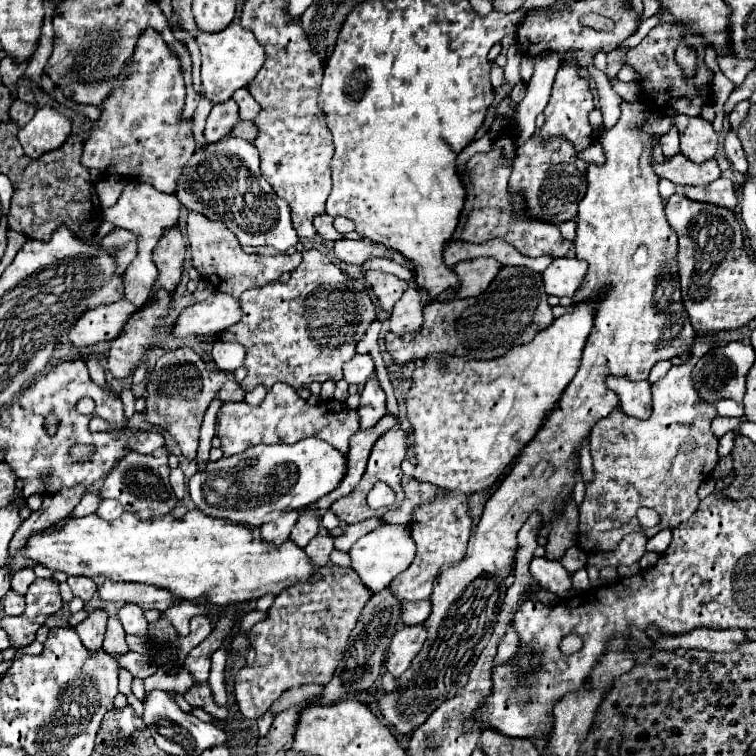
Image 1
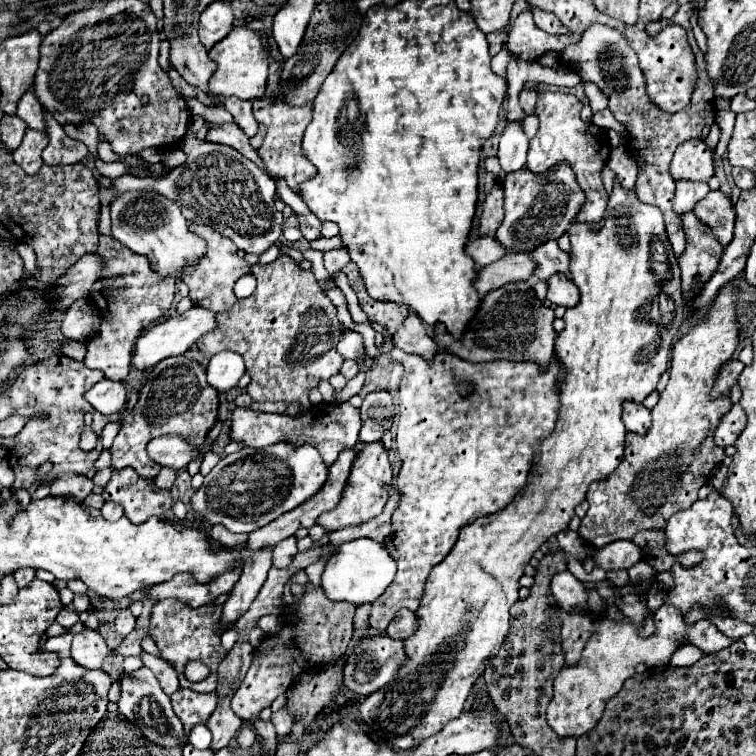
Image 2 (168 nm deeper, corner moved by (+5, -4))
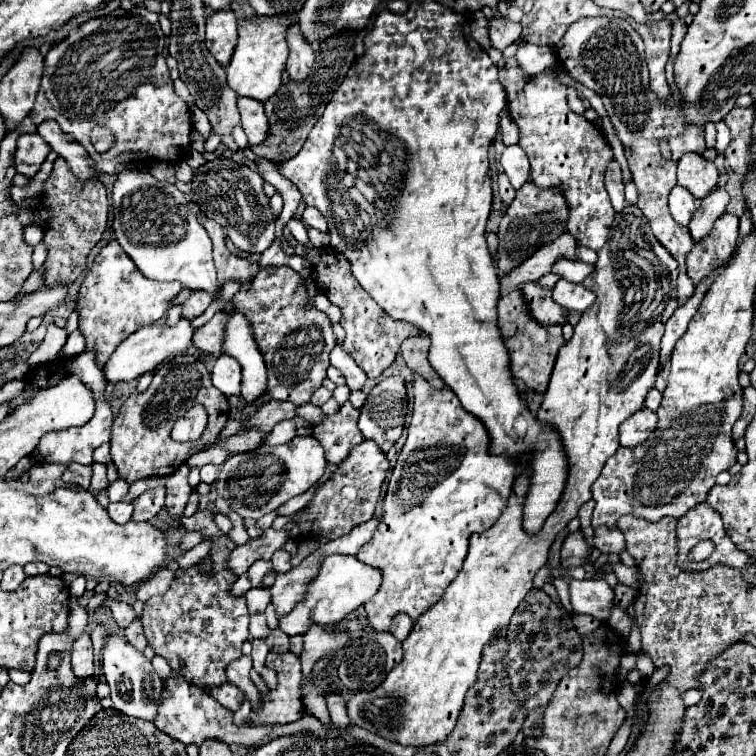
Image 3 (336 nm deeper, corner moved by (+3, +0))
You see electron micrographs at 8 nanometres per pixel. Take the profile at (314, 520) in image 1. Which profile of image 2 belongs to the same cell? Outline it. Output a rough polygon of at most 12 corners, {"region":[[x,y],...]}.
{"region":[[295,537],[273,549],[273,567],[289,567],[297,553]]}

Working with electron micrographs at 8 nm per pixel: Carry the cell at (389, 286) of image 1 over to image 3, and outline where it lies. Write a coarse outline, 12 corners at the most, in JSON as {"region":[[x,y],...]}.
{"region":[[335,249],[313,267],[343,311],[343,349],[379,377],[401,341],[421,333],[387,317]]}

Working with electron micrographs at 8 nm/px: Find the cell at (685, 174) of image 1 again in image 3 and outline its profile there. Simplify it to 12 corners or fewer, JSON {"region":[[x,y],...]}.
{"region":[[677,185],[669,193],[669,209],[679,225],[689,225],[695,199]]}

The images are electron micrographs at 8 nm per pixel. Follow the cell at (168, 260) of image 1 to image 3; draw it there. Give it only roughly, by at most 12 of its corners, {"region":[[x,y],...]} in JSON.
{"region":[[115,239],[79,291],[95,363],[159,321],[179,281],[139,273]]}

